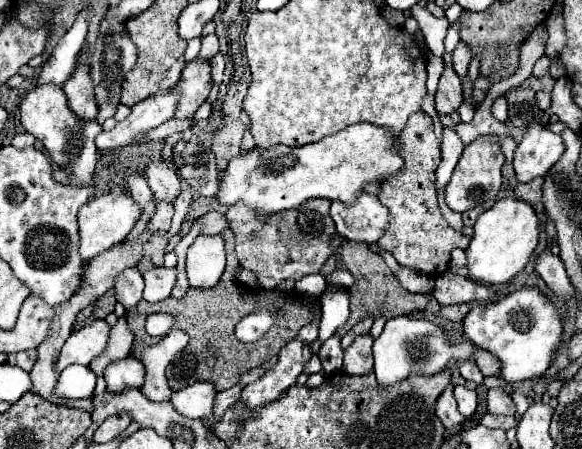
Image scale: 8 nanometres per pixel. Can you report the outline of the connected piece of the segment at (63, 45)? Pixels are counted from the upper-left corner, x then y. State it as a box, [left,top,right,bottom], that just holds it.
[38,19,88,85]

